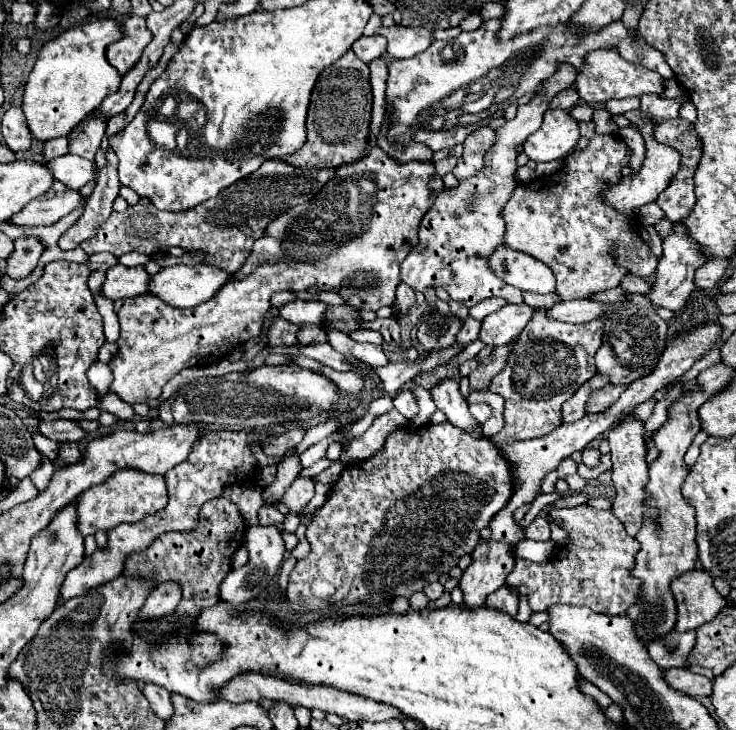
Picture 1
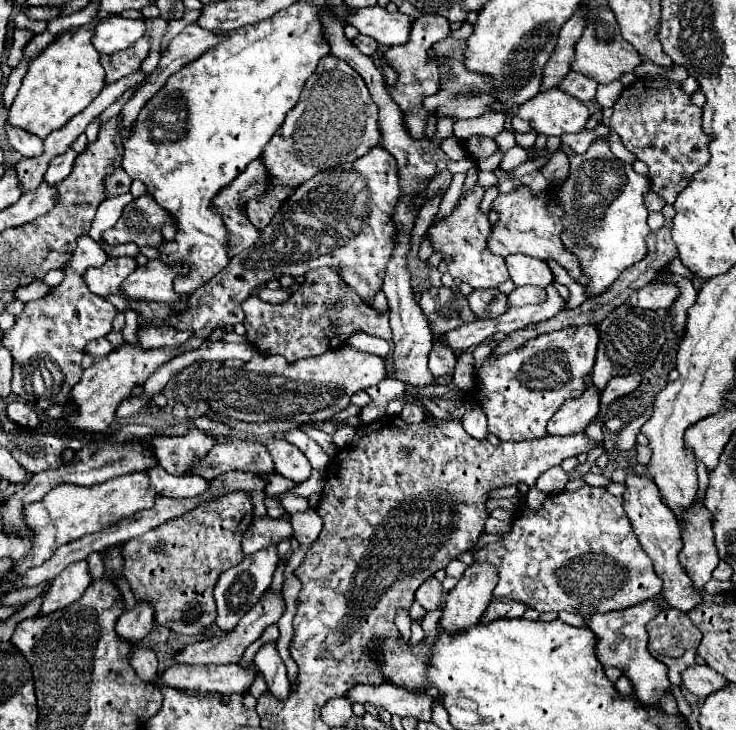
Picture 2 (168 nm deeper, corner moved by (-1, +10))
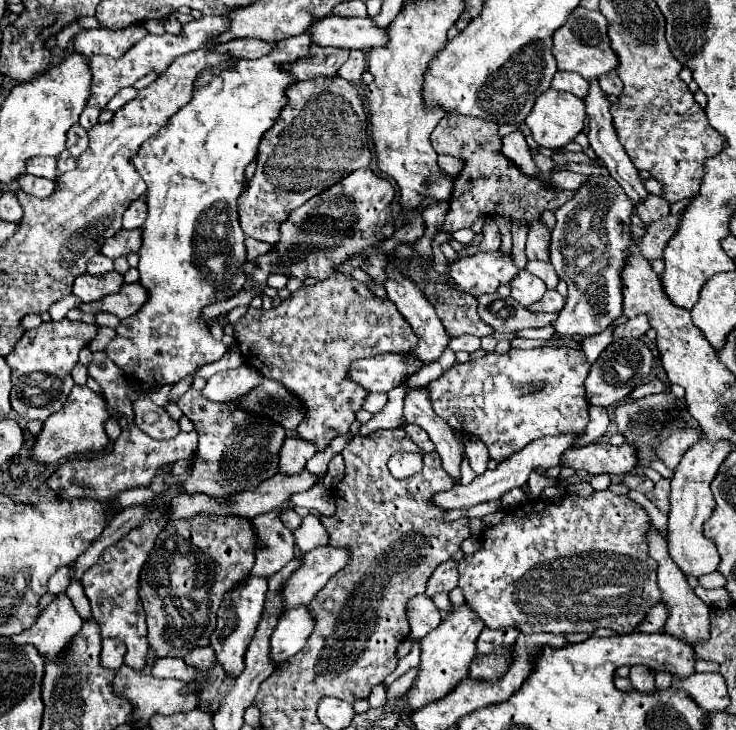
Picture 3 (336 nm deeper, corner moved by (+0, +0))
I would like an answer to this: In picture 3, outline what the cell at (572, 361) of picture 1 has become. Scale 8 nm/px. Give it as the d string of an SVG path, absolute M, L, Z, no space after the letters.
M537 347L537 349L511 349L505 355L489 353L477 361L455 363L443 377L431 381L427 389L431 391L433 409L439 417L443 417L455 431L473 435L481 439L491 459L505 461L509 455L521 451L531 441L555 435L555 433L583 433L589 421L587 409L589 403L585 399L585 377L589 373L589 361L583 355L583 349L571 347Z

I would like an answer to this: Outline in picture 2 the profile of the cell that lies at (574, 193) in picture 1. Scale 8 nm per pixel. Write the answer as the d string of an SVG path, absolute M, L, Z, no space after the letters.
M518 187L510 193L502 193L492 203L492 209L498 211L500 221L494 225L490 237L488 237L488 249L490 253L498 257L508 257L512 253L524 253L538 259L554 259L558 261L572 279L578 279L582 271L578 269L578 259L570 257L566 249L560 245L560 231L562 231L562 209L558 209L558 201L554 201L554 195L542 195L532 197L528 187Z

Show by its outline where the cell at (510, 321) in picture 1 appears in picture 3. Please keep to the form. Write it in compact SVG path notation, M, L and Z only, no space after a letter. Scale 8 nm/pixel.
M547 291L541 301L533 303L529 309L533 313L559 313L565 305L565 299L557 291Z

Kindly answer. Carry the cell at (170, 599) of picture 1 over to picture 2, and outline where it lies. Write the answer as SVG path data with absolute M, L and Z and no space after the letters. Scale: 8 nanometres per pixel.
M138 603L136 609L124 611L118 617L116 633L122 641L140 643L150 633L152 625L154 625L154 611L150 611L150 605L146 603Z

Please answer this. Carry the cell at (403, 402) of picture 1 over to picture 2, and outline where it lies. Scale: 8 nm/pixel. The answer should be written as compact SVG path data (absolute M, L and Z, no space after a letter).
M406 405L406 407L402 409L400 417L402 417L402 421L406 421L408 425L412 425L412 423L422 423L422 421L424 421L424 413L422 413L420 407L416 407L416 405Z

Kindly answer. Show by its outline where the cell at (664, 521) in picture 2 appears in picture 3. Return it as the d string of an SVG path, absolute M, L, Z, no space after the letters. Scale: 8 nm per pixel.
M651 525L649 531L645 533L645 539L647 539L647 545L649 545L649 557L659 563L657 583L659 583L659 589L661 589L661 601L669 609L669 617L667 617L663 631L667 631L667 633L671 631L673 635L679 635L679 639L683 639L691 645L695 645L701 639L707 639L709 637L709 613L711 613L709 605L695 595L695 591L693 591L693 587L689 587L683 571L669 557L665 535L657 527Z

